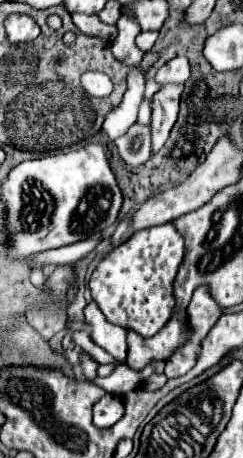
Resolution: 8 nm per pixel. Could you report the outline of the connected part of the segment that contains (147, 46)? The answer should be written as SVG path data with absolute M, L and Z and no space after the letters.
M148 31L148 32L140 32L140 35L136 37L136 44L139 49L144 52L151 50L153 45L158 39L159 32L156 31Z

